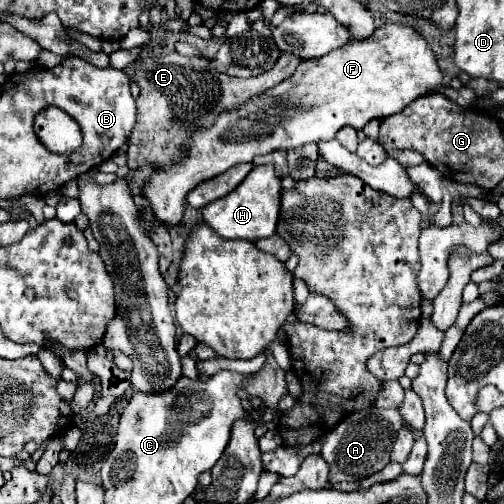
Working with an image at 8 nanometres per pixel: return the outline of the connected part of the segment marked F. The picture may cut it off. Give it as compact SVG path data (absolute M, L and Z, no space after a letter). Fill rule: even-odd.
M386 24L376 28L368 40L350 40L326 56L304 60L290 78L244 106L222 112L212 128L196 130L188 156L172 168L156 170L144 188L144 198L158 220L180 224L186 194L202 180L240 162L252 162L258 154L332 140L342 126L362 130L370 120L398 114L412 100L432 94L440 86L444 86L444 74L424 36L409 26Z

